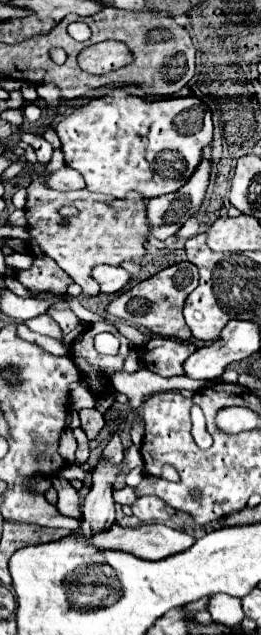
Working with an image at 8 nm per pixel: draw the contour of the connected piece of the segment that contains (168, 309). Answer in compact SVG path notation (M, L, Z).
M181 262L181 264L169 266L161 272L157 272L155 276L135 284L131 290L117 296L117 300L113 304L109 304L107 310L111 316L115 316L127 324L133 324L133 326L143 326L157 336L187 340L187 338L191 338L191 330L187 328L187 324L183 320L183 304L185 304L185 298L197 288L197 282L199 282L197 268L189 262Z

